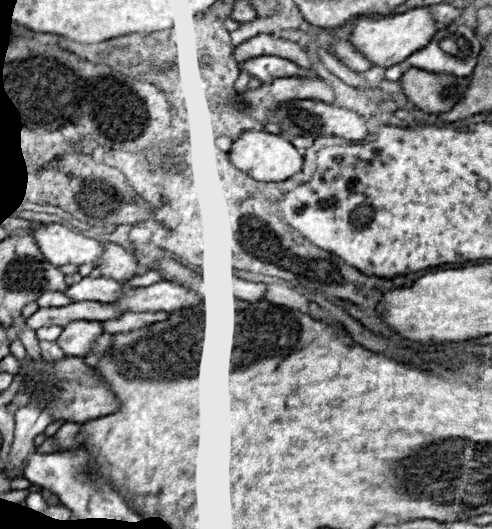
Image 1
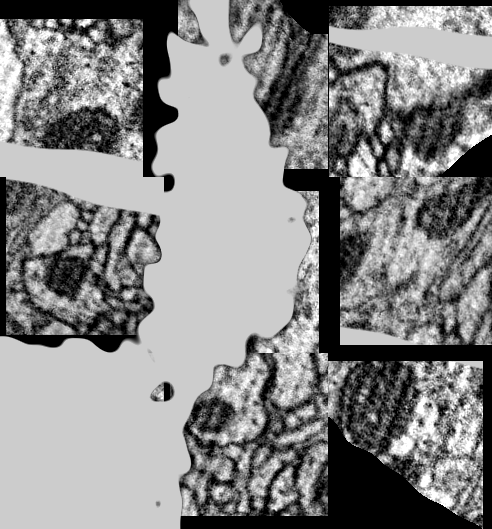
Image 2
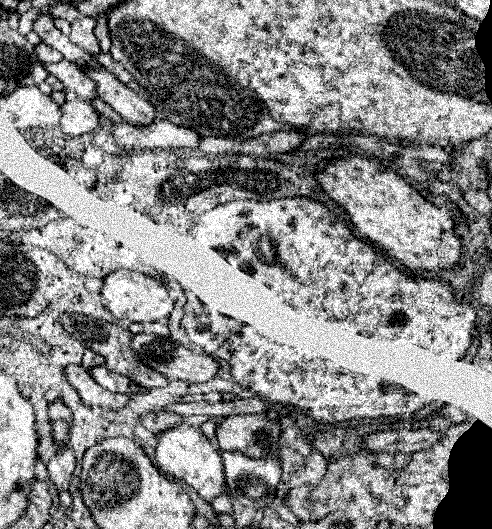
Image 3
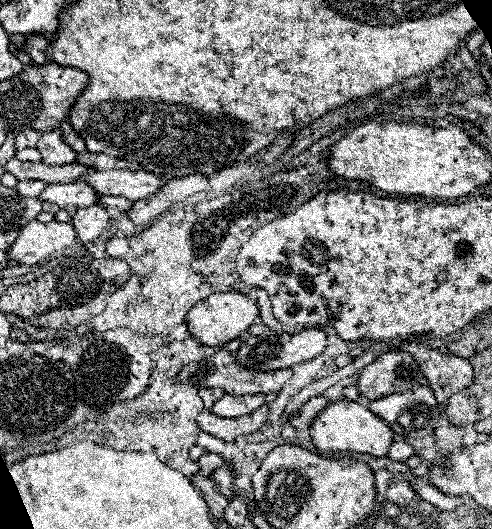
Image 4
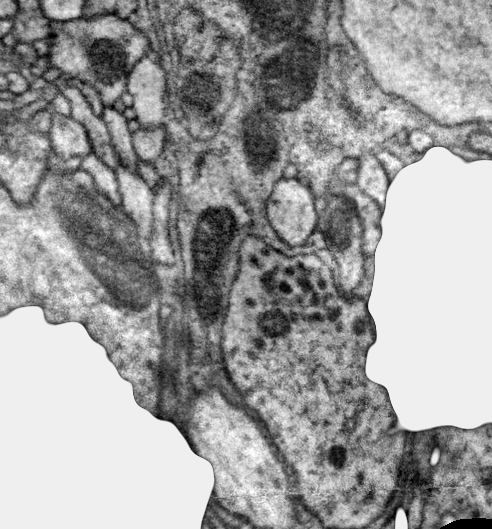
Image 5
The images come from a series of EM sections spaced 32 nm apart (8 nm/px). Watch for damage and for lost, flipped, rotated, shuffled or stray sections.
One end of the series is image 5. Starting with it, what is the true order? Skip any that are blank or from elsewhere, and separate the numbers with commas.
5, 2, 1, 4, 3

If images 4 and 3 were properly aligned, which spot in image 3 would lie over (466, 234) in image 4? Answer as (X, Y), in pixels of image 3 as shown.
(407, 307)

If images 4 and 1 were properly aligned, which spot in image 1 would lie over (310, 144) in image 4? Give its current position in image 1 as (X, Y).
(360, 324)

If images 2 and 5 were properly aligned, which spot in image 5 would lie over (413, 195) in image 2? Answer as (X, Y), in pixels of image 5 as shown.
(248, 226)

